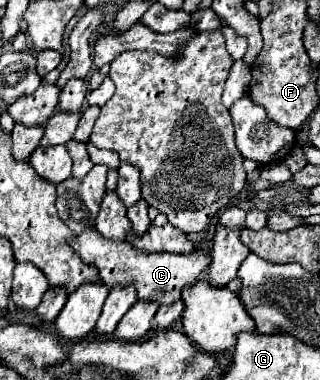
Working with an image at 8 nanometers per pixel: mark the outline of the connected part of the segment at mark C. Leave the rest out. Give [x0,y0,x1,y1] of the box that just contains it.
[71,230,209,304]

